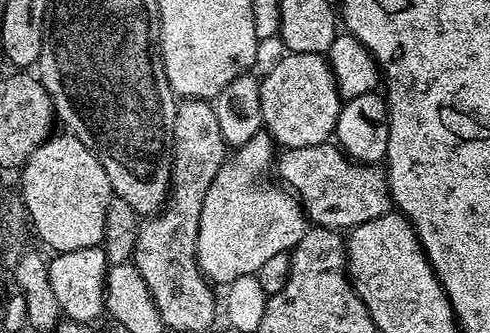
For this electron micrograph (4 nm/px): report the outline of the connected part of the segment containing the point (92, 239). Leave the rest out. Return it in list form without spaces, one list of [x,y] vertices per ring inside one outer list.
[[[67,133],[53,134],[42,145],[34,149],[34,153],[24,162],[20,175],[20,191],[24,194],[24,207],[37,235],[53,252],[73,252],[76,249],[99,246],[104,240],[106,209],[114,198],[110,177],[106,177],[106,169],[94,157],[94,153],[78,137]]]

